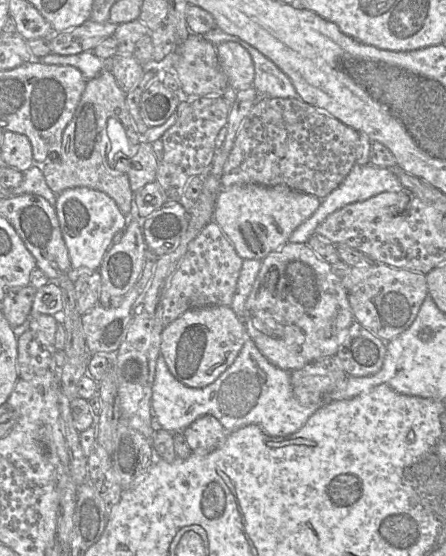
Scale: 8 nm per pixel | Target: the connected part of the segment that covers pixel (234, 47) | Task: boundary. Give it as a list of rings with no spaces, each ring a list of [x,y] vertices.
[[[222,42],[216,49],[229,86],[236,91],[252,87],[255,69],[249,52],[236,42]]]

